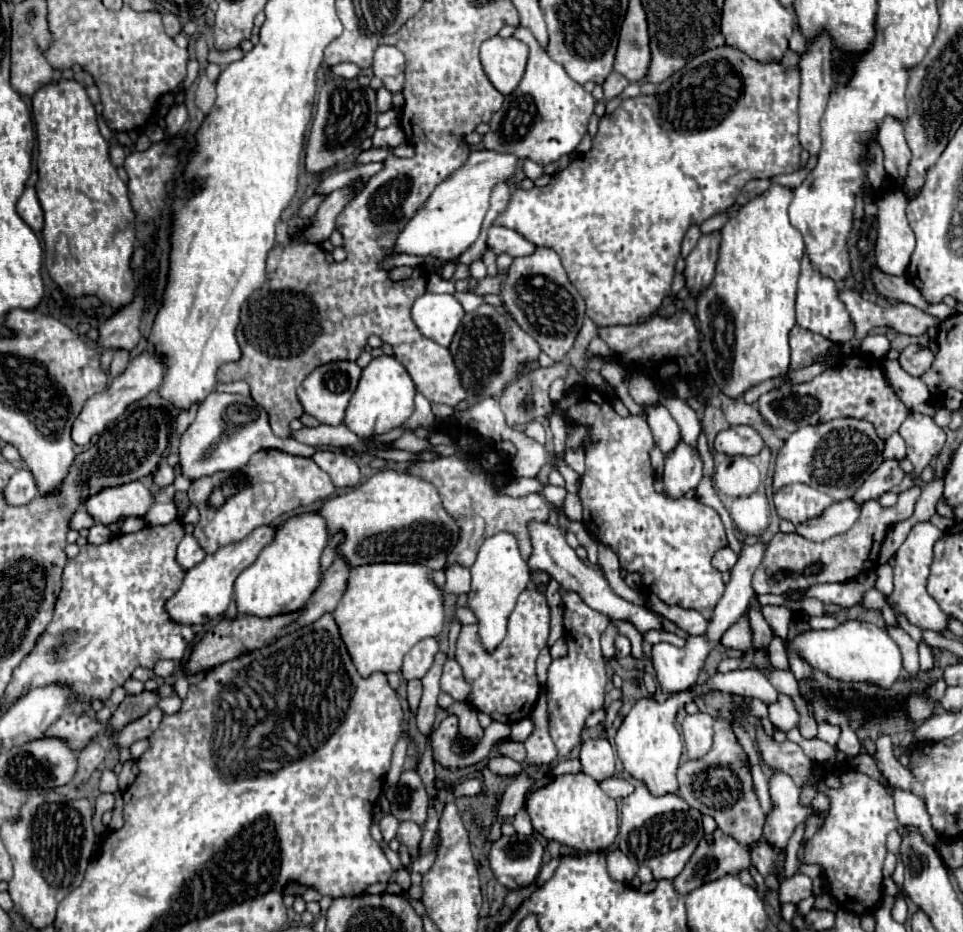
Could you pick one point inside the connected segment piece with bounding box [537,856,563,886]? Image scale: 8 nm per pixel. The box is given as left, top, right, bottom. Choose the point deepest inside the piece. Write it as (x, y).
(546, 872)

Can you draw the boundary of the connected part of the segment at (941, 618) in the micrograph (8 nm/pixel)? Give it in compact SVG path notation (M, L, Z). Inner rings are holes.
M923 522L913 526L913 530L909 532L907 540L901 544L901 548L895 554L895 562L893 562L893 572L895 572L895 590L893 594L887 598L887 602L899 610L901 614L907 616L907 620L911 624L917 624L919 628L929 628L935 632L941 632L947 628L947 614L939 608L939 604L927 594L925 584L927 584L927 574L929 574L929 566L933 562L933 546L937 540L943 538L943 530L939 530L935 524L931 522Z

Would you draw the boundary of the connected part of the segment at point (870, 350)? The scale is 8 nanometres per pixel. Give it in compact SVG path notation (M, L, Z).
M867 334L861 342L861 350L865 354L871 354L877 360L883 360L887 356L889 348L891 348L891 342L885 334Z

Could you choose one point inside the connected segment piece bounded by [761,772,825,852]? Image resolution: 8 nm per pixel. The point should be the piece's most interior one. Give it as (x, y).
(787, 812)

